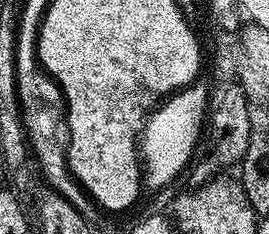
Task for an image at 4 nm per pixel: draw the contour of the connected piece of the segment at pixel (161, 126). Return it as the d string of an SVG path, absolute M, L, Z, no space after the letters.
M203 81L193 82L167 97L146 118L145 129L139 142L139 153L143 166L142 180L148 190L163 188L186 164L186 167L190 164L189 159L193 151L196 152L207 121L209 90L210 86L203 84Z

